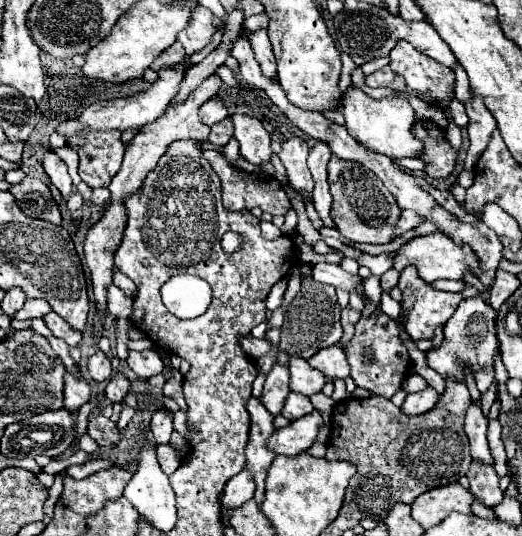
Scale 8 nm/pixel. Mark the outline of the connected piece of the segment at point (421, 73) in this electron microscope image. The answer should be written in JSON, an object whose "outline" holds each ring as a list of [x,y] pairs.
{"outline":[[[398,41],[390,51],[390,69],[404,77],[406,87],[416,95],[430,95],[432,103],[450,101],[454,95],[454,71],[438,65],[434,59],[426,57],[414,49],[408,41]]]}

